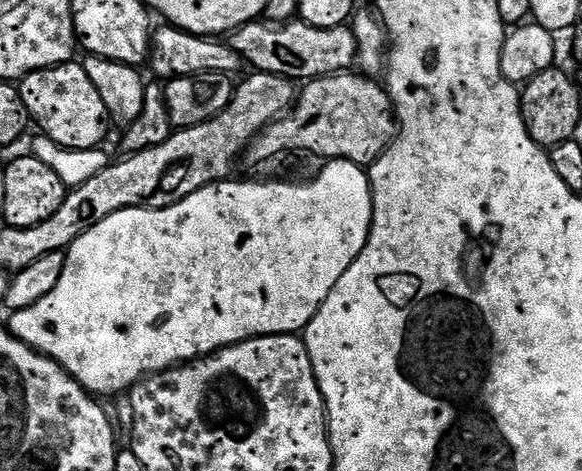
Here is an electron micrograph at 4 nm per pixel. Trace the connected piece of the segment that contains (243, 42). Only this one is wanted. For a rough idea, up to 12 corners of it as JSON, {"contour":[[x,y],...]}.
{"contour":[[242,24],[229,43],[292,82],[346,73],[350,27]]}

